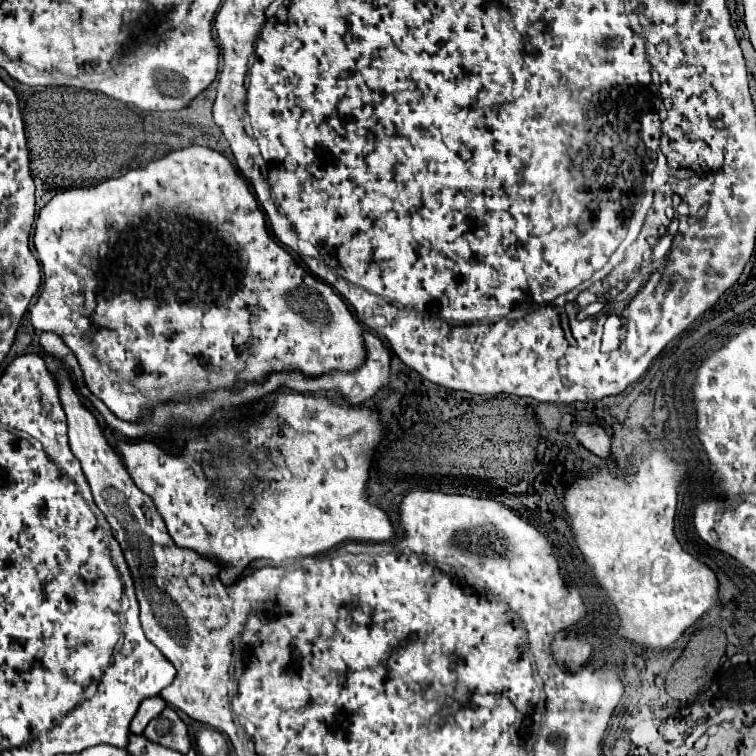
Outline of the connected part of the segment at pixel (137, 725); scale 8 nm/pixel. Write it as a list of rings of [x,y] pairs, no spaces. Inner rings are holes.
[[[148,697],[148,699],[144,699],[142,703],[140,703],[140,707],[138,707],[138,711],[136,711],[136,717],[132,719],[132,723],[130,723],[130,731],[132,733],[136,733],[136,735],[140,735],[142,731],[144,731],[144,727],[156,717],[156,715],[160,715],[160,711],[164,709],[164,699],[162,697]]]

